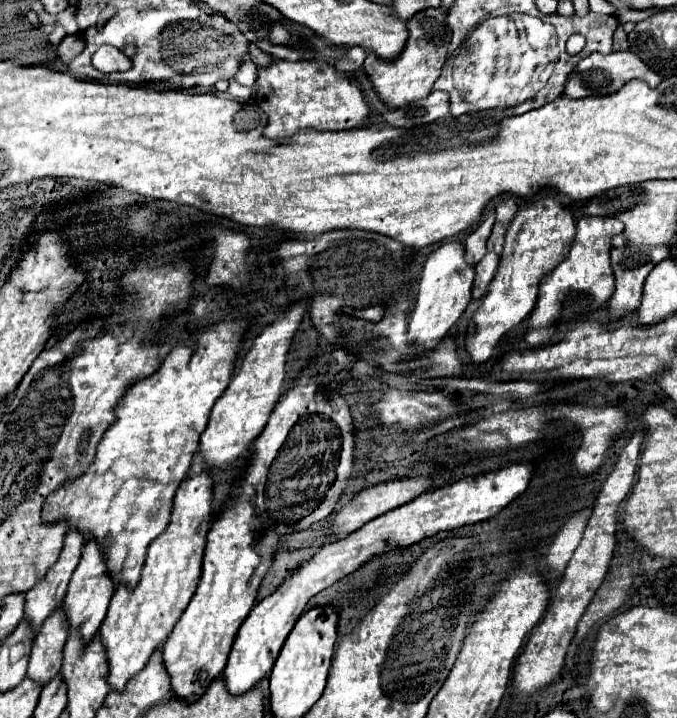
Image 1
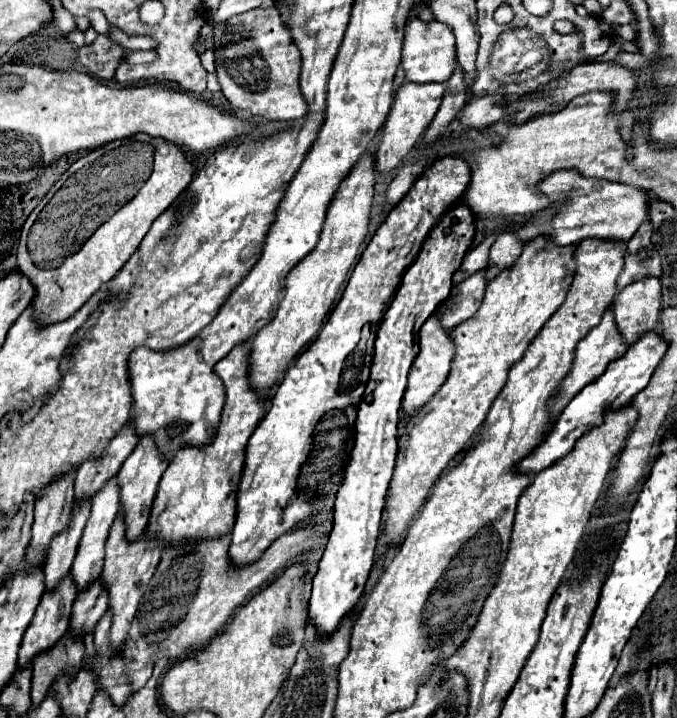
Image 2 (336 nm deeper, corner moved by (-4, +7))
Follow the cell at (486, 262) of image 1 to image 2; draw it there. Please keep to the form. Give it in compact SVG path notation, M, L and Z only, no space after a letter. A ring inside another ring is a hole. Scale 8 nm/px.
M483 270L479 274L473 274L471 278L463 280L461 284L457 284L453 296L449 296L437 308L437 312L441 314L441 326L445 330L451 330L453 326L471 318L481 306L485 286L487 286L487 282L485 282L485 272Z

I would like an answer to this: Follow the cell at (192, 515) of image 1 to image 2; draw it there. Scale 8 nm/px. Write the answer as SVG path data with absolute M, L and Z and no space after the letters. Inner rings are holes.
M245 342L227 354L223 362L217 362L215 374L223 380L227 392L221 424L207 446L183 446L179 454L173 456L153 502L147 526L149 536L161 536L169 544L179 544L185 540L223 538L231 532L231 526L235 524L235 502L243 474L245 446L265 416L267 398L271 398L271 394L255 394L249 384L249 352L251 346Z

